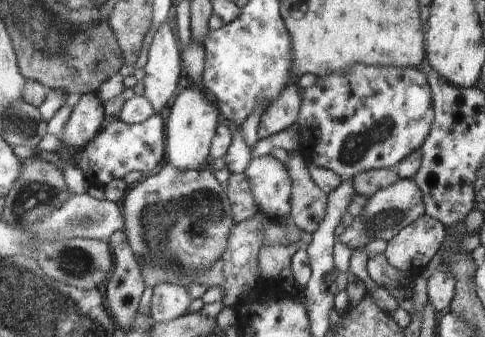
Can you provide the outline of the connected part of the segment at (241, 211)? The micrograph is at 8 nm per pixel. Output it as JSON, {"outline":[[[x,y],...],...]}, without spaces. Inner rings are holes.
{"outline":[[[245,173],[230,174],[226,193],[230,200],[235,223],[250,219],[259,212],[258,205],[254,201],[254,195],[250,189],[250,183]]]}

